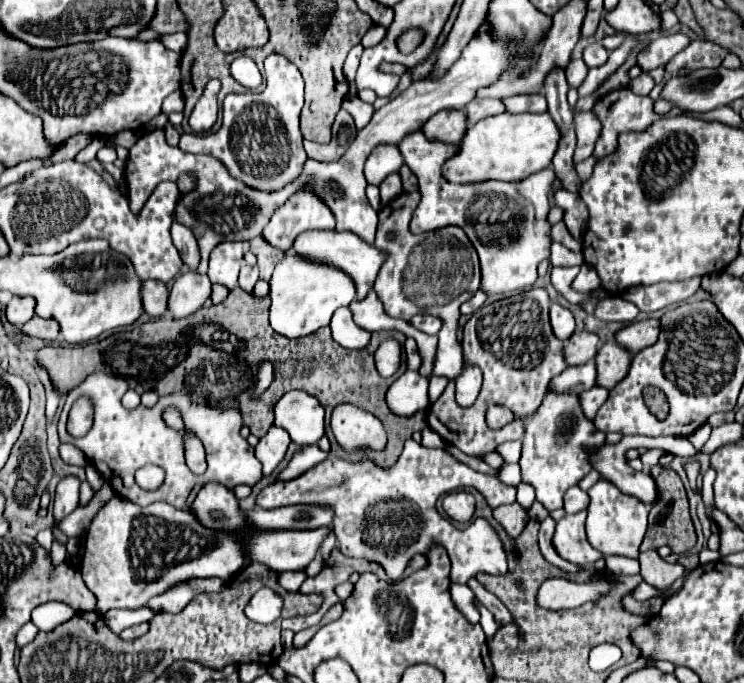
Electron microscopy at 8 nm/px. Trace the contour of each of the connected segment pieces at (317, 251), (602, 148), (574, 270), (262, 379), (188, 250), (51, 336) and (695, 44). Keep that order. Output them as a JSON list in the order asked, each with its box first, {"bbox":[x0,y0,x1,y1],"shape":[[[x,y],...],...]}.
[{"bbox":[286,230,386,300],"shape":[[[308,230],[308,232],[302,232],[296,238],[296,244],[292,244],[292,248],[286,254],[298,254],[298,256],[310,258],[314,264],[332,264],[334,268],[340,268],[340,270],[348,272],[348,276],[352,276],[352,280],[356,284],[356,294],[358,294],[360,300],[370,292],[370,288],[376,280],[376,274],[378,274],[378,270],[380,270],[380,266],[386,258],[384,252],[380,252],[374,246],[362,242],[352,232],[336,232],[336,230]]]},{"bbox":[592,88,656,158],"shape":[[[620,88],[604,98],[598,98],[592,106],[592,114],[600,120],[602,130],[596,140],[594,158],[604,158],[616,150],[616,138],[626,130],[644,130],[656,116],[652,112],[652,100],[648,96],[636,96],[630,88]]]},{"bbox":[550,266,590,304],"shape":[[[570,266],[570,268],[552,268],[550,272],[550,280],[552,280],[552,286],[572,304],[580,304],[584,302],[590,294],[580,294],[580,292],[574,292],[570,288],[574,276],[578,274],[578,266]]]},{"bbox":[256,364,272,392],"shape":[[[260,364],[260,372],[258,372],[258,382],[256,382],[256,392],[264,392],[272,382],[272,364]]]},{"bbox":[172,222,200,270],"shape":[[[174,222],[172,224],[172,240],[174,240],[174,246],[178,248],[184,264],[190,270],[196,270],[196,266],[200,262],[200,252],[198,252],[198,244],[196,244],[194,234],[186,226]]]},{"bbox":[20,316,60,340],"shape":[[[32,316],[32,320],[28,320],[22,328],[20,328],[26,336],[32,338],[42,338],[42,340],[56,340],[60,334],[60,328],[56,324],[56,320],[44,320],[38,316]]]},{"bbox":[666,38,728,76],"shape":[[[696,38],[666,64],[666,74],[672,76],[682,68],[688,68],[688,70],[716,68],[716,66],[722,64],[726,54],[728,54],[726,48],[722,48],[722,46],[718,46],[710,40]]]}]

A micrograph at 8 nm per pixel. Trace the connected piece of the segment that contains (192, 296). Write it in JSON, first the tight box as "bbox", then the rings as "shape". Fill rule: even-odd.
{"bbox":[166,272,212,320],"shape":[[[196,272],[180,274],[174,280],[174,286],[170,288],[166,314],[170,314],[176,320],[194,314],[210,296],[210,288],[212,288],[212,282],[206,274],[204,276]]]}

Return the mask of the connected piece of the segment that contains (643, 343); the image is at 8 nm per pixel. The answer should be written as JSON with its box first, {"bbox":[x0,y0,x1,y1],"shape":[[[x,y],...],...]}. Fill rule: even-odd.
{"bbox":[614,320,658,354],"shape":[[[642,320],[642,322],[632,322],[624,328],[620,328],[616,334],[614,334],[614,340],[624,346],[628,352],[636,354],[644,348],[648,348],[650,344],[656,342],[658,338],[658,320]]]}

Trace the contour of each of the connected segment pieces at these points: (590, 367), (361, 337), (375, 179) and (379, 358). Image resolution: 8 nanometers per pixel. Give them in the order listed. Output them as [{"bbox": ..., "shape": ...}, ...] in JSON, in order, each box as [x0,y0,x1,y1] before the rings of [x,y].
[{"bbox":[550,360,596,396],"shape":[[[590,360],[580,366],[568,366],[562,374],[554,376],[550,390],[578,396],[580,392],[586,392],[588,388],[592,388],[596,384],[594,380],[596,380],[596,368],[594,368],[594,360]]]},{"bbox":[330,308,370,348],"shape":[[[338,308],[330,322],[332,338],[344,348],[364,348],[370,340],[370,332],[356,326],[348,308]]]},{"bbox":[364,144,404,186],"shape":[[[382,144],[382,146],[374,148],[370,158],[366,160],[364,176],[366,176],[368,184],[378,186],[388,174],[396,172],[402,164],[404,164],[404,160],[402,160],[402,154],[400,154],[398,146]]]},{"bbox":[376,340,400,378],"shape":[[[386,340],[376,350],[376,368],[380,376],[388,378],[398,370],[400,364],[400,344],[396,340]]]}]

